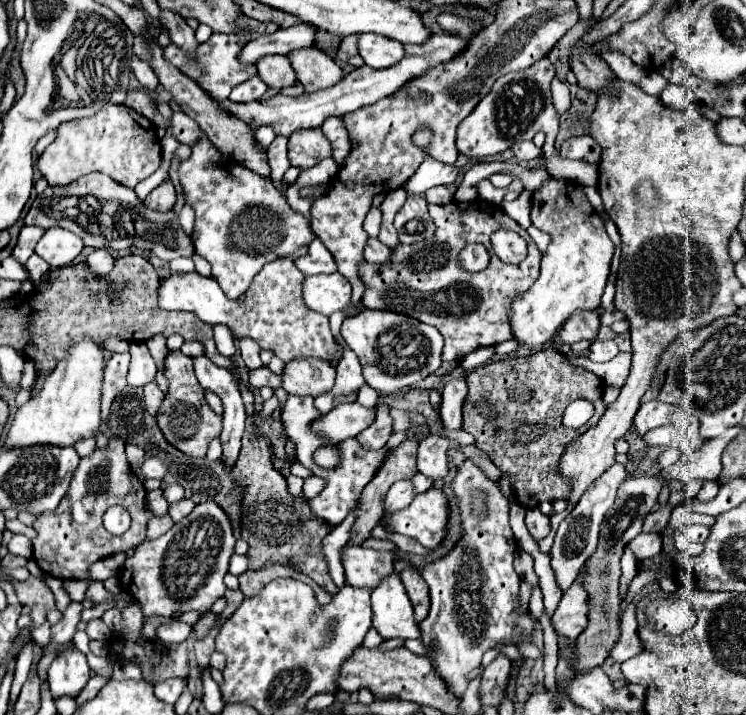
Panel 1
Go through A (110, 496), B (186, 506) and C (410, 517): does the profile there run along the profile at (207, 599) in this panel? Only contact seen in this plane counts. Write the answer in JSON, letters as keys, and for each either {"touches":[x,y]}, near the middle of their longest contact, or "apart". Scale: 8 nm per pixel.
{"A":{"touches":[136,546]},"B":{"touches":[187,515]},"C":"apart"}

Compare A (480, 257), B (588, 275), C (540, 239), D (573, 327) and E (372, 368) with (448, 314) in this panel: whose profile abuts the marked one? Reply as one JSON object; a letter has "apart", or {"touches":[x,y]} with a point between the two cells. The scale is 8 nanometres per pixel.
{"A":{"touches":[478,270]},"B":{"touches":[520,296]},"C":{"touches":[533,242]},"D":"apart","E":{"touches":[417,320]}}

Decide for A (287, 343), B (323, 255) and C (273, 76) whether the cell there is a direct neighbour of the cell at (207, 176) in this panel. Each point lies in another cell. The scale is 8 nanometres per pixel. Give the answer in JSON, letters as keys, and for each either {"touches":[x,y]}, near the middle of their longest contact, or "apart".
{"A":{"touches":[263,265]},"B":{"touches":[307,249]},"C":"apart"}

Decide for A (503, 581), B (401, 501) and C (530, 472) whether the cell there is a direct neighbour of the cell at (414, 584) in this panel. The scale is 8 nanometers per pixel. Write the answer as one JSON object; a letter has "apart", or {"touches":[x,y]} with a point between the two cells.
{"A":{"touches":[428,593]},"B":"apart","C":"apart"}

